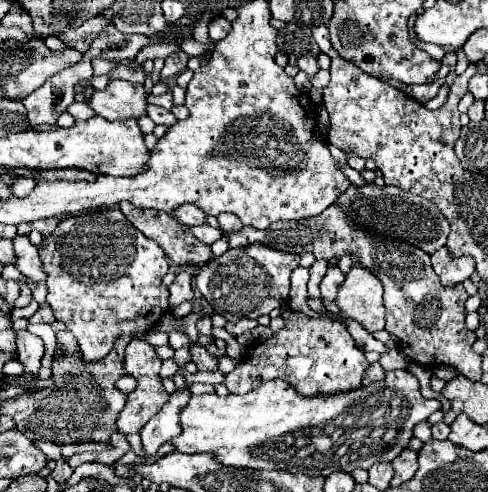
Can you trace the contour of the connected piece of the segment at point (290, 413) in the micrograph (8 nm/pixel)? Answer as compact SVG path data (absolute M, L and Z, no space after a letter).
M393 370L393 372L387 372L387 378L379 384L371 384L371 386L365 386L365 388L357 388L357 390L349 390L349 392L335 392L335 394L325 394L325 396L301 396L291 384L283 382L283 380L269 380L261 386L257 386L255 390L251 390L249 394L229 394L225 398L217 396L217 394L201 394L201 396L191 396L189 404L183 408L181 412L181 436L177 436L173 442L173 446L179 450L179 452L209 452L209 454L215 454L219 456L219 460L223 460L223 464L227 466L233 466L233 468L255 468L255 470L287 470L287 472L293 472L293 474L311 474L311 476L327 476L331 472L337 472L337 470L343 470L343 472L353 472L355 468L363 468L363 470L369 470L373 464L377 462L393 462L407 446L409 446L409 440L413 438L413 428L415 424L427 420L435 410L441 408L441 402L439 400L425 400L419 392L419 380L407 372L407 370Z

